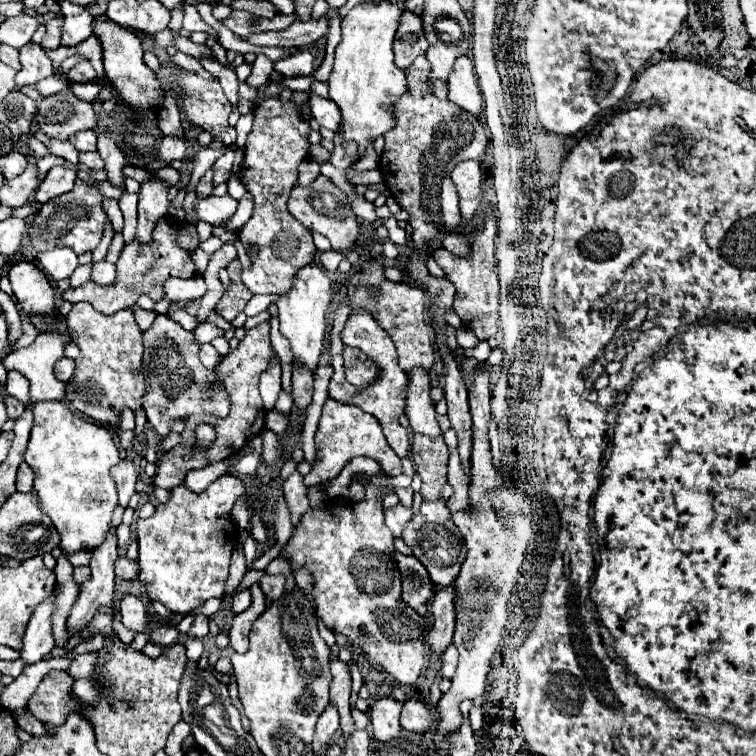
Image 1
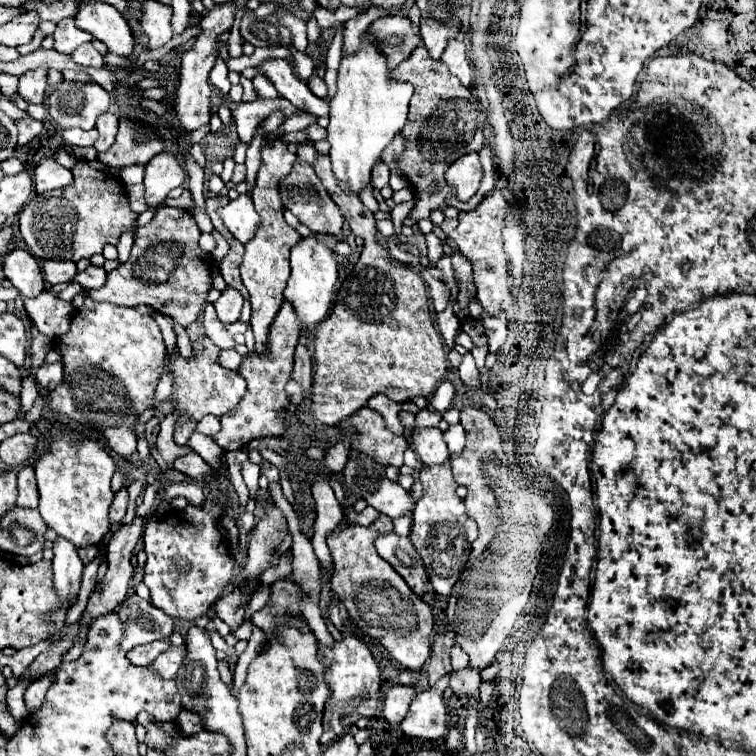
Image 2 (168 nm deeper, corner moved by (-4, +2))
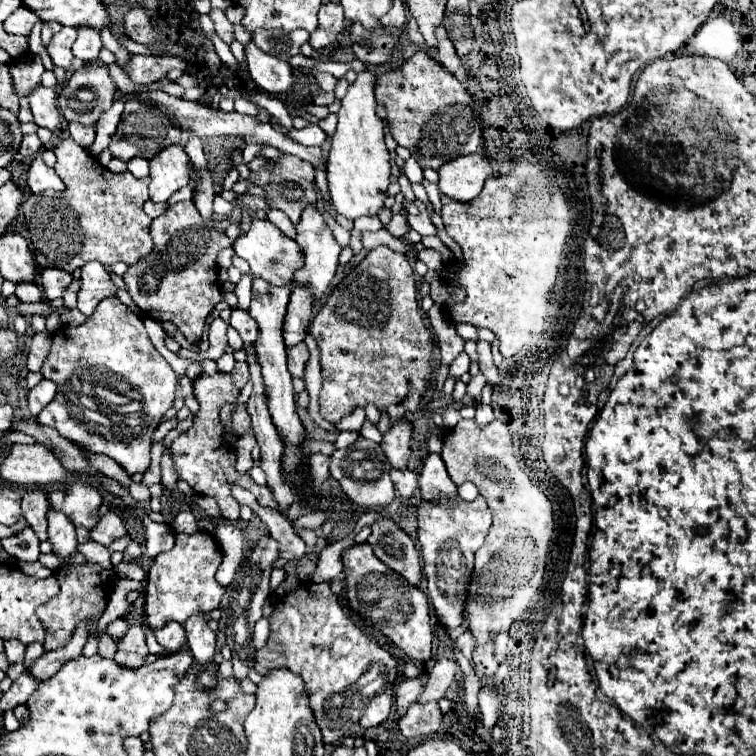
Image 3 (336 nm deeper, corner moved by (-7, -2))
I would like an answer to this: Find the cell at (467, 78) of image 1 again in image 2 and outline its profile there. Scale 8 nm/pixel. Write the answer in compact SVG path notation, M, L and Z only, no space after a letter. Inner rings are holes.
M451 38L451 42L447 42L447 50L443 52L441 60L447 64L449 72L461 80L463 86L471 88L473 70L471 70L471 62L467 60L467 48L459 38Z

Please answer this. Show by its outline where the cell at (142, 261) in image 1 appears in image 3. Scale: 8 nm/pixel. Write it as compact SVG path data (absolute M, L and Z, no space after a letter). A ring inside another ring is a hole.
M192 200L178 202L152 220L150 236L154 240L154 250L128 266L128 272L122 276L126 290L146 316L156 322L172 322L190 344L196 344L202 340L208 314L222 300L216 254L232 246L232 242L224 232L204 224Z

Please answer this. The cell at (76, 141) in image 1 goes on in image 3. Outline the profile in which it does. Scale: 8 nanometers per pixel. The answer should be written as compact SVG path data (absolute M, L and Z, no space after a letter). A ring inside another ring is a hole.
M68 124L68 130L70 130L70 136L74 138L74 142L78 142L78 146L82 146L82 148L88 148L94 142L94 134L96 134L94 128Z

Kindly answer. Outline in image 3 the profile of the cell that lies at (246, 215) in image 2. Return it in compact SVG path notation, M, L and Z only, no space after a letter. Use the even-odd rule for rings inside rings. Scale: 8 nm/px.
M252 218L250 228L246 232L240 232L240 236L234 242L234 252L244 258L250 264L250 272L268 280L270 284L290 284L294 278L294 266L298 266L298 244L284 236L270 220Z

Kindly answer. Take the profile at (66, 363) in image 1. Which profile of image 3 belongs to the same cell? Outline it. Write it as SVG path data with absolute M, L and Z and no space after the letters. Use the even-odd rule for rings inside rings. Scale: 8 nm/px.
M44 378L38 386L34 386L34 388L30 390L30 394L28 394L28 408L30 408L32 416L38 416L38 412L54 398L56 388L58 388L58 386L56 386L52 380Z

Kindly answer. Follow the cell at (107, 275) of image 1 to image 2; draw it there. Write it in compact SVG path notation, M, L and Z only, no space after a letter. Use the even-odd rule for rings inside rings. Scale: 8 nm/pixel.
M89 266L87 270L77 272L77 274L75 274L75 278L73 278L71 282L79 284L79 286L81 286L81 288L85 288L85 290L97 290L97 288L105 286L105 278L107 278L107 274L105 274L105 270L103 270L103 268Z

